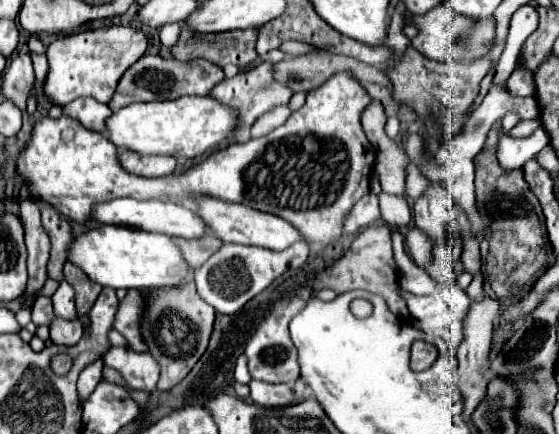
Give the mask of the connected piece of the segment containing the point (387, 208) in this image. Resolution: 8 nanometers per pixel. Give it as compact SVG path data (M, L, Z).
M381 192L379 200L381 200L381 216L391 228L405 228L409 224L412 214L405 196L393 196Z

